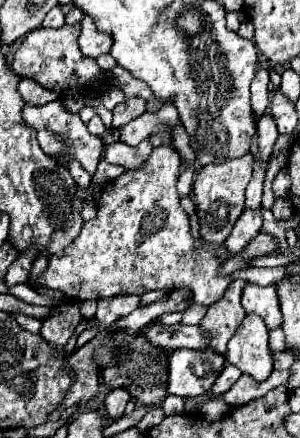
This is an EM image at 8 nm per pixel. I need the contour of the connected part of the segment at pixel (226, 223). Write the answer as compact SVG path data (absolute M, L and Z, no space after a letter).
M252 154L240 158L230 158L220 164L208 164L204 166L194 180L194 202L196 202L196 214L200 224L200 238L210 246L220 246L226 242L234 222L244 210L244 190L252 176Z

